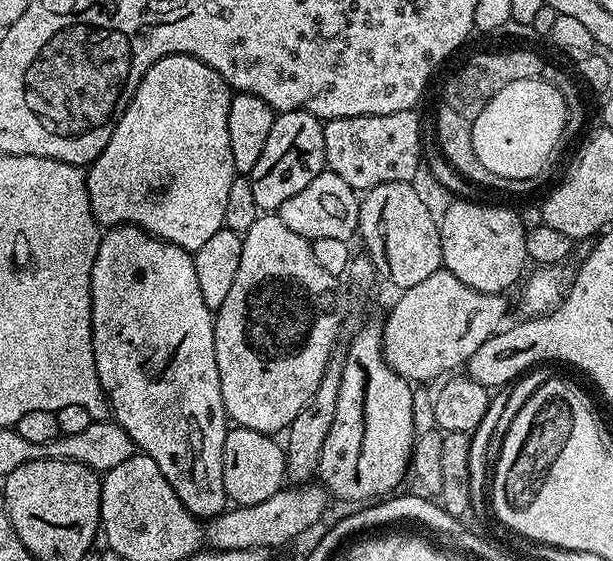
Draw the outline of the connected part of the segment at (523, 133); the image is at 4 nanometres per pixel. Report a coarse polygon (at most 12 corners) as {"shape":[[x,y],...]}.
{"shape":[[521,80],[480,110],[470,141],[484,170],[543,175],[566,104]]}

